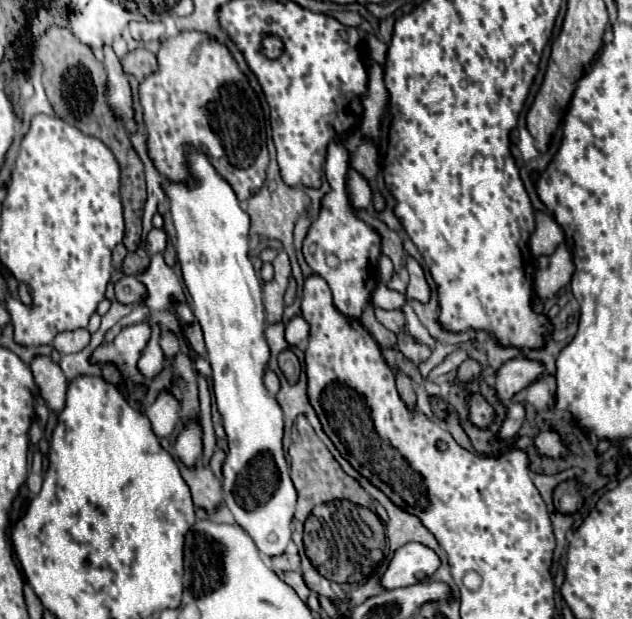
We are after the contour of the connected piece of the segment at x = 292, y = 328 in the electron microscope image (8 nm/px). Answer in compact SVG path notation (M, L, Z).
M293 317L287 325L285 325L285 341L293 347L299 347L299 345L305 345L307 343L307 337L309 337L309 325L305 323L303 317Z

